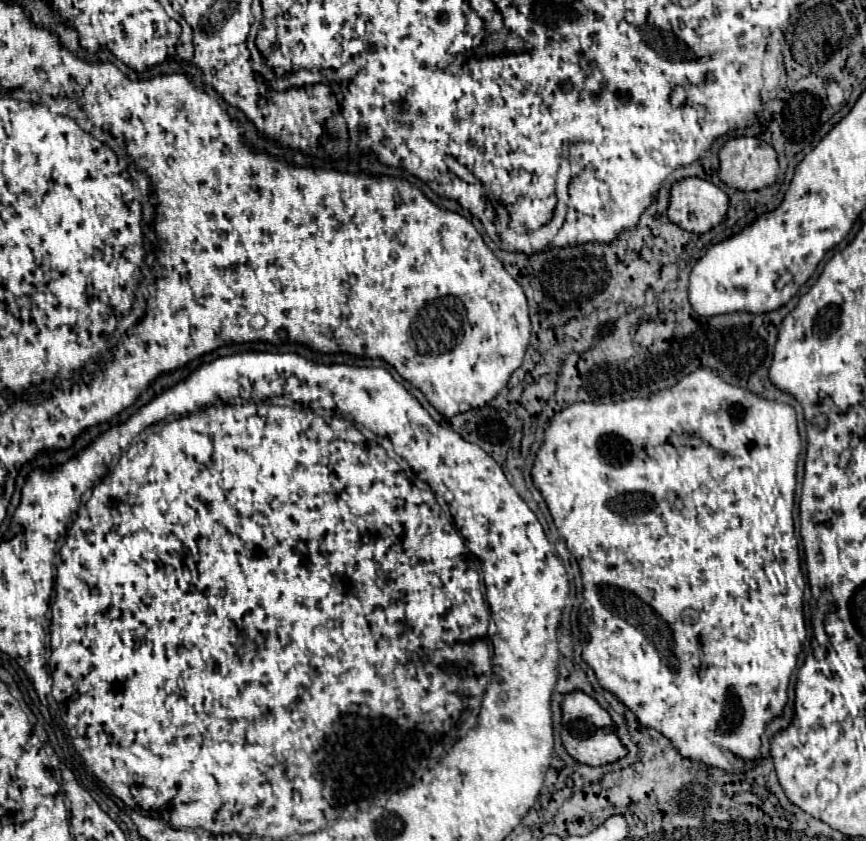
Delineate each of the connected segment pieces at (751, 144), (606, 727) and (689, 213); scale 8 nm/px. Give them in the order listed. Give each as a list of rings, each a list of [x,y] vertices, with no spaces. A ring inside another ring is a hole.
[[[733,137],[727,139],[719,149],[719,179],[735,189],[741,191],[755,191],[767,185],[773,185],[777,179],[777,153],[771,145],[759,141],[757,137]]]
[[[581,691],[567,693],[563,697],[561,711],[563,711],[561,741],[563,741],[565,751],[575,761],[585,763],[585,765],[605,765],[605,763],[611,763],[611,761],[615,761],[627,753],[627,749],[619,743],[619,739],[615,735],[615,727],[613,727],[609,713],[593,697],[585,695]]]
[[[683,177],[679,181],[673,183],[671,193],[669,193],[669,209],[667,209],[667,217],[671,223],[679,225],[685,231],[693,231],[693,233],[705,233],[711,227],[715,227],[717,223],[721,223],[725,219],[727,213],[727,195],[715,187],[713,183],[701,179],[701,177]]]

